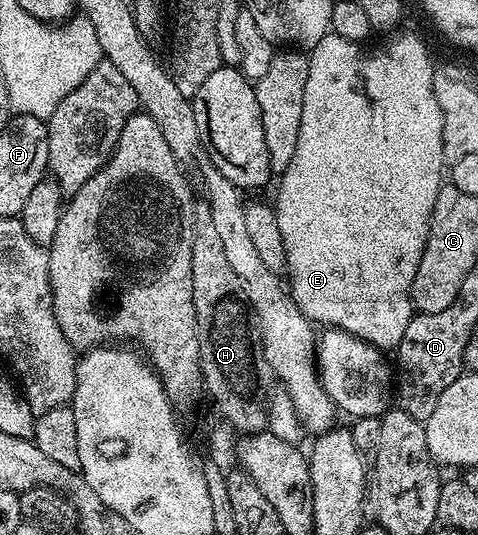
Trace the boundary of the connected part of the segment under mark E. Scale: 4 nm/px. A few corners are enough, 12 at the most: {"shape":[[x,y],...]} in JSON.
{"shape":[[311,47],[275,201],[310,322],[382,352],[447,170],[434,59]]}

